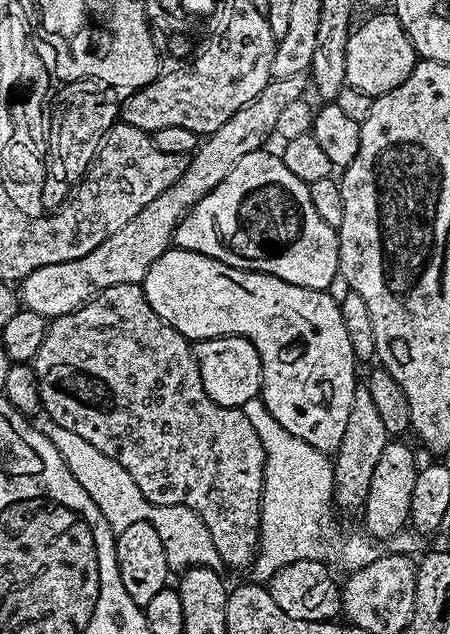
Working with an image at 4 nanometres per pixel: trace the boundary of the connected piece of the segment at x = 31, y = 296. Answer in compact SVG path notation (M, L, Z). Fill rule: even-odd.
M303 74L292 75L288 79L271 79L228 123L223 123L221 127L216 127L194 150L192 156L187 160L184 175L168 187L136 219L132 219L125 227L120 227L116 235L104 239L100 247L88 251L80 259L68 259L68 263L52 263L48 267L40 267L32 271L20 283L20 305L23 309L36 311L36 315L44 315L48 319L68 315L72 311L79 309L84 303L88 303L96 295L100 295L102 289L116 287L120 283L136 283L141 285L142 280L148 275L148 267L164 255L166 249L171 248L174 240L174 228L186 218L190 213L191 207L200 203L204 195L208 195L252 151L263 148L269 137L275 136L274 128L280 120L280 115L284 107L290 106L291 103L303 100L302 93L308 89L308 81Z

